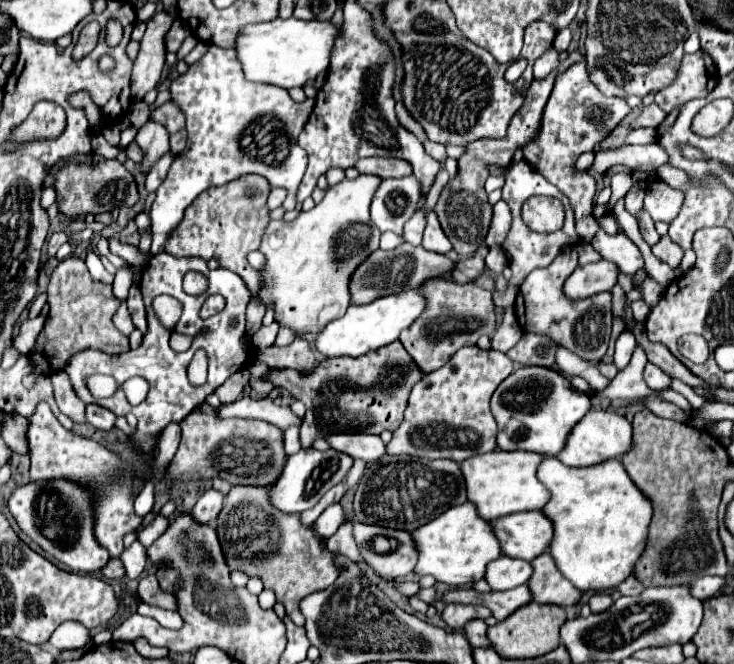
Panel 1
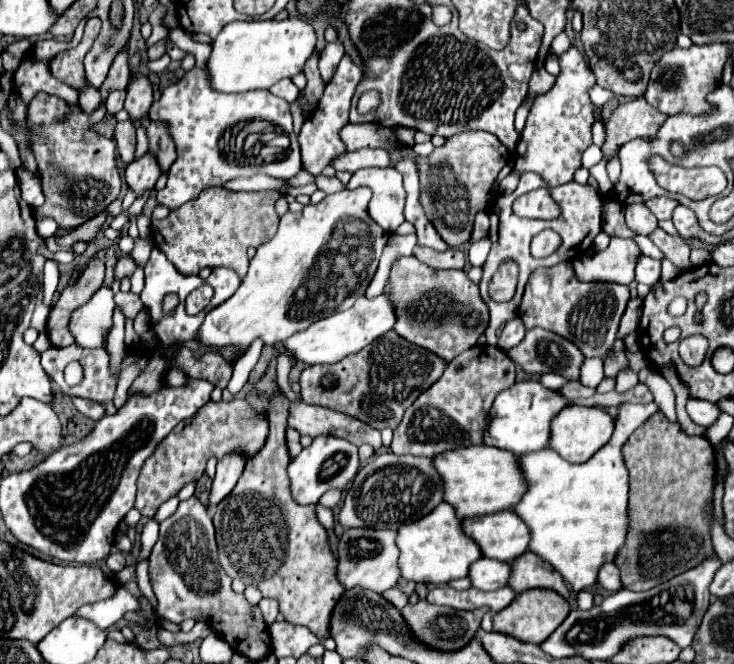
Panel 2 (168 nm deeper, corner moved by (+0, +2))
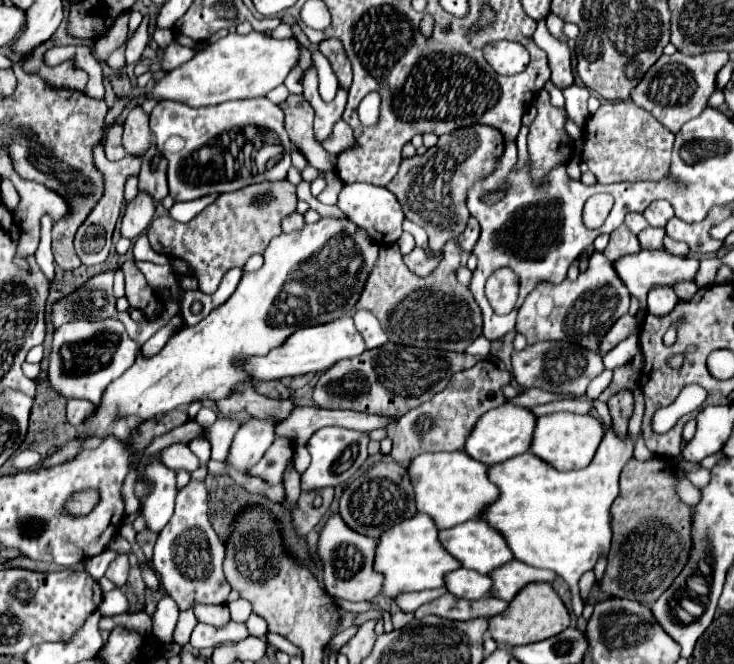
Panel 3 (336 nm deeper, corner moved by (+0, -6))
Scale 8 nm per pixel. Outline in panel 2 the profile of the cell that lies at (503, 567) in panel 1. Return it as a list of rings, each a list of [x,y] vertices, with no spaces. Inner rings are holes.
[[[480,558],[474,564],[470,564],[468,580],[472,588],[478,590],[496,590],[506,586],[510,576],[510,564],[492,560],[492,558]]]

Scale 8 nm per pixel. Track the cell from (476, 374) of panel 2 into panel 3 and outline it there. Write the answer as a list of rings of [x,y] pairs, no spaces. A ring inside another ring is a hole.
[[[482,360],[468,370],[456,372],[442,392],[438,392],[432,400],[424,402],[422,406],[412,408],[396,422],[392,430],[394,446],[390,456],[398,464],[410,464],[416,456],[424,452],[462,450],[478,418],[484,412],[498,408],[500,404],[506,404],[506,396],[502,388],[510,384],[510,378],[512,378],[510,372],[506,368],[500,368],[492,360]]]

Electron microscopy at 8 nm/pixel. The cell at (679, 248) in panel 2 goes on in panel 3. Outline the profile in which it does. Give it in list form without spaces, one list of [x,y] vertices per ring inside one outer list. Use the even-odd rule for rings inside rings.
[[[646,228],[644,232],[638,234],[638,240],[640,240],[640,246],[642,248],[650,248],[650,250],[664,250],[664,228]]]

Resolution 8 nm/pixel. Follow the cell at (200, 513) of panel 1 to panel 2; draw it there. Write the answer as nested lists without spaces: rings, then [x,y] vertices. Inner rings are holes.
[[[240,450],[228,452],[228,456],[224,456],[218,462],[216,476],[214,476],[212,490],[210,490],[210,506],[216,506],[222,498],[226,498],[232,492],[238,478],[242,476],[242,470],[244,470],[246,462],[248,462],[248,456]]]

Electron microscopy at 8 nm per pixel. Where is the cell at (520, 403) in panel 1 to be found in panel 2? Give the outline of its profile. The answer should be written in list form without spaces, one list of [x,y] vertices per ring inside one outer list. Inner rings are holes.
[[[536,380],[516,382],[512,388],[496,396],[490,412],[488,432],[484,434],[484,444],[508,450],[514,456],[542,450],[548,446],[548,440],[550,440],[550,420],[566,406],[568,406],[568,400],[560,392],[548,390]]]

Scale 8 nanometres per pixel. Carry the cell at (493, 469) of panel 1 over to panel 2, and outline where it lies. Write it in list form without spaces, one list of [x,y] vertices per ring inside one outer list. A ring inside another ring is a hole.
[[[466,446],[442,452],[434,456],[434,468],[440,472],[444,484],[444,502],[454,506],[458,520],[470,516],[494,514],[498,510],[512,510],[512,506],[524,496],[526,482],[520,472],[518,458],[512,452],[494,446]]]

